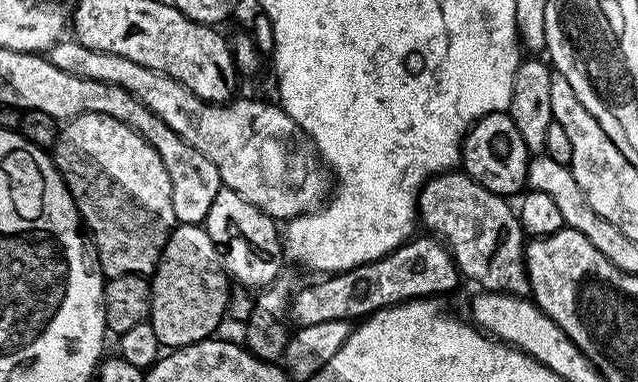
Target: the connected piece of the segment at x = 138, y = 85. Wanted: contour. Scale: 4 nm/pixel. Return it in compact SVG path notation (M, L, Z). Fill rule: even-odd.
M74 38L58 40L49 50L49 58L53 66L57 66L57 70L65 70L65 74L77 74L81 78L109 82L132 92L150 112L165 121L169 130L185 138L185 142L189 142L193 150L201 150L201 154L205 154L205 158L209 158L209 162L217 166L217 174L221 174L223 187L237 190L241 198L253 202L253 206L269 214L272 220L286 222L294 216L306 216L316 211L328 199L329 172L315 149L315 144L278 103L266 104L263 100L235 98L226 104L211 104L208 100L197 98L193 90L181 86L177 78L169 78L169 74L161 74L149 66L141 66L121 54L98 52Z

